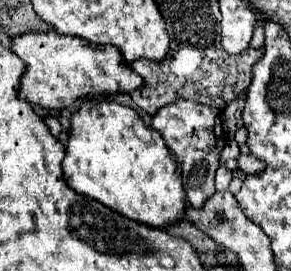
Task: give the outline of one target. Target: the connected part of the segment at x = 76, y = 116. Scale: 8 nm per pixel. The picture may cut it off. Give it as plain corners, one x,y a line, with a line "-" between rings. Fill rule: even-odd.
84,102
70,118
62,172
66,184
126,218
164,228
178,220
186,206
186,194
178,176
178,164
170,156
162,136
146,126
140,114
116,102

